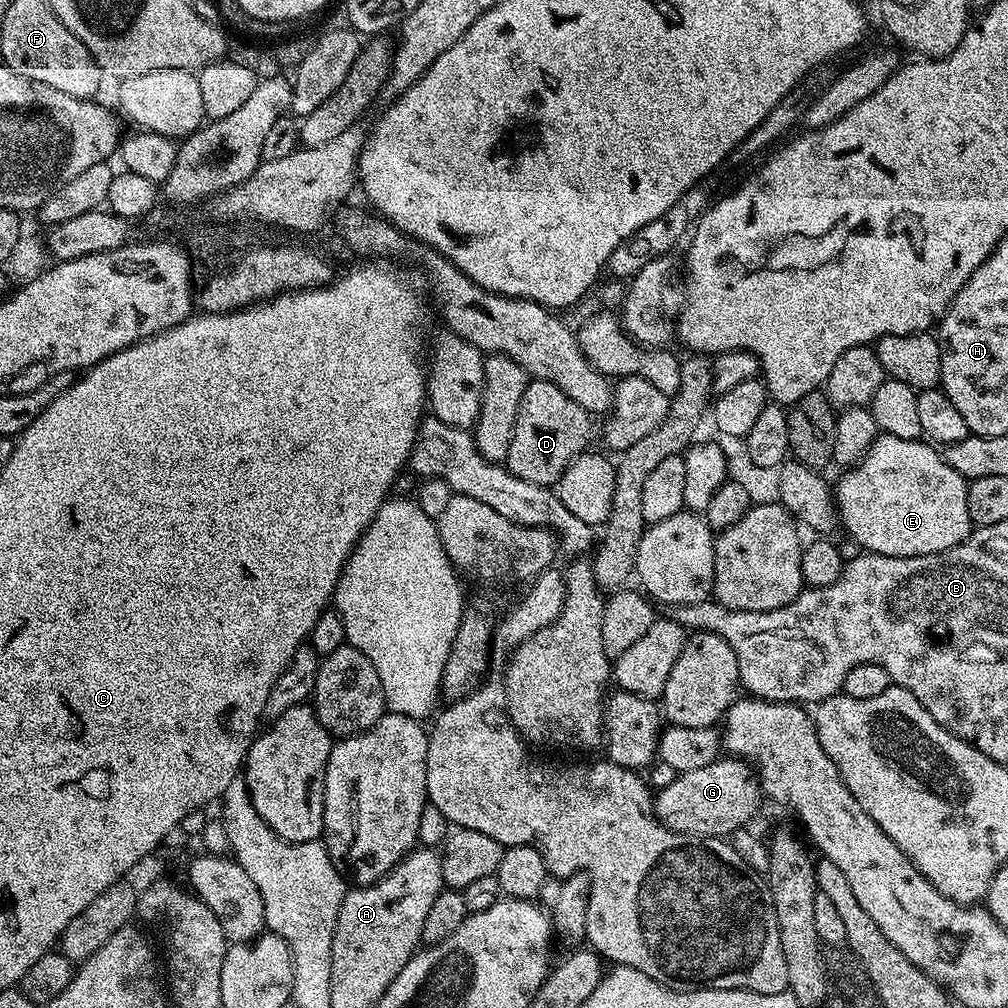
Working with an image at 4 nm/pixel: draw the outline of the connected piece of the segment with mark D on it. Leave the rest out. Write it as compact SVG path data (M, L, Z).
M532 380L526 394L522 394L522 402L518 406L518 418L514 422L514 438L510 438L510 454L506 461L508 471L518 478L535 484L555 485L560 475L568 469L568 463L589 447L588 435L592 432L590 413L578 402L566 398L558 386L550 386L545 380Z

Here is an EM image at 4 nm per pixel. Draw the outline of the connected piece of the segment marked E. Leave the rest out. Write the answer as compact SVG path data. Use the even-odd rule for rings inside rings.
M880 434L872 445L869 446L868 452L857 464L851 465L847 469L848 472L840 481L834 484L835 508L838 513L839 523L844 524L844 528L861 544L864 552L877 552L883 556L925 556L926 554L938 554L942 550L950 550L954 546L958 546L966 539L973 530L973 522L970 518L970 510L966 510L966 494L968 493L969 481L965 480L962 474L958 474L958 470L954 470L944 461L943 455L931 443L925 442L923 439L907 440L906 438L894 438Z

